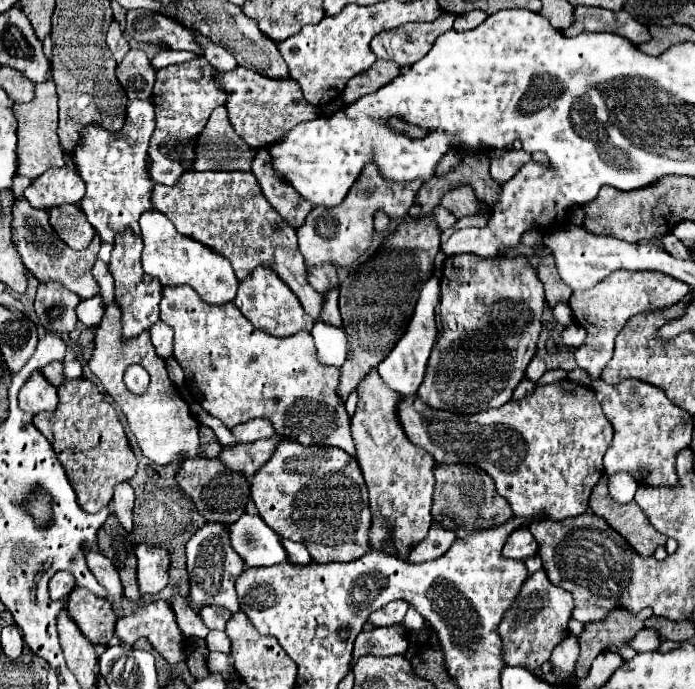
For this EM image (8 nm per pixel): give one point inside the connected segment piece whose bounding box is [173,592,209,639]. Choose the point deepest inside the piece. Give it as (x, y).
(189, 622)

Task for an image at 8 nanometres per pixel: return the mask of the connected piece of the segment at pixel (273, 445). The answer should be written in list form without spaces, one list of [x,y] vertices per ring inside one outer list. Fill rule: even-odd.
[[[275,435],[271,439],[257,441],[257,443],[239,443],[235,445],[235,449],[223,449],[219,459],[225,461],[229,469],[237,469],[243,471],[247,477],[253,477],[271,459],[281,439],[283,437]]]

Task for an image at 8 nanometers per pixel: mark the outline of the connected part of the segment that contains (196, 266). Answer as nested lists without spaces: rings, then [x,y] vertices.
[[[159,211],[143,213],[139,223],[141,223],[141,233],[143,233],[141,265],[147,275],[157,277],[163,285],[189,285],[197,291],[201,301],[209,305],[223,305],[235,299],[239,281],[229,261],[225,261],[225,257],[205,249],[205,245],[201,245],[199,241],[193,241],[177,233],[171,221]]]

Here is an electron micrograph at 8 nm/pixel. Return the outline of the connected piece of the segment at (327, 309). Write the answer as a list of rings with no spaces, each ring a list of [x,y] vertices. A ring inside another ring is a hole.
[[[331,289],[323,295],[323,309],[321,309],[321,321],[323,323],[329,323],[329,325],[337,325],[341,327],[341,315],[339,315],[339,307],[337,307],[337,297],[339,297],[339,291],[337,289]]]

